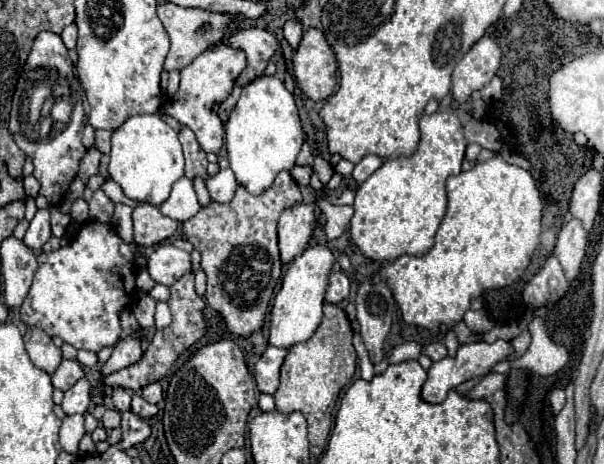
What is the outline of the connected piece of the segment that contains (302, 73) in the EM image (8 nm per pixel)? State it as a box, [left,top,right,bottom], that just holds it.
[294,29,336,101]

